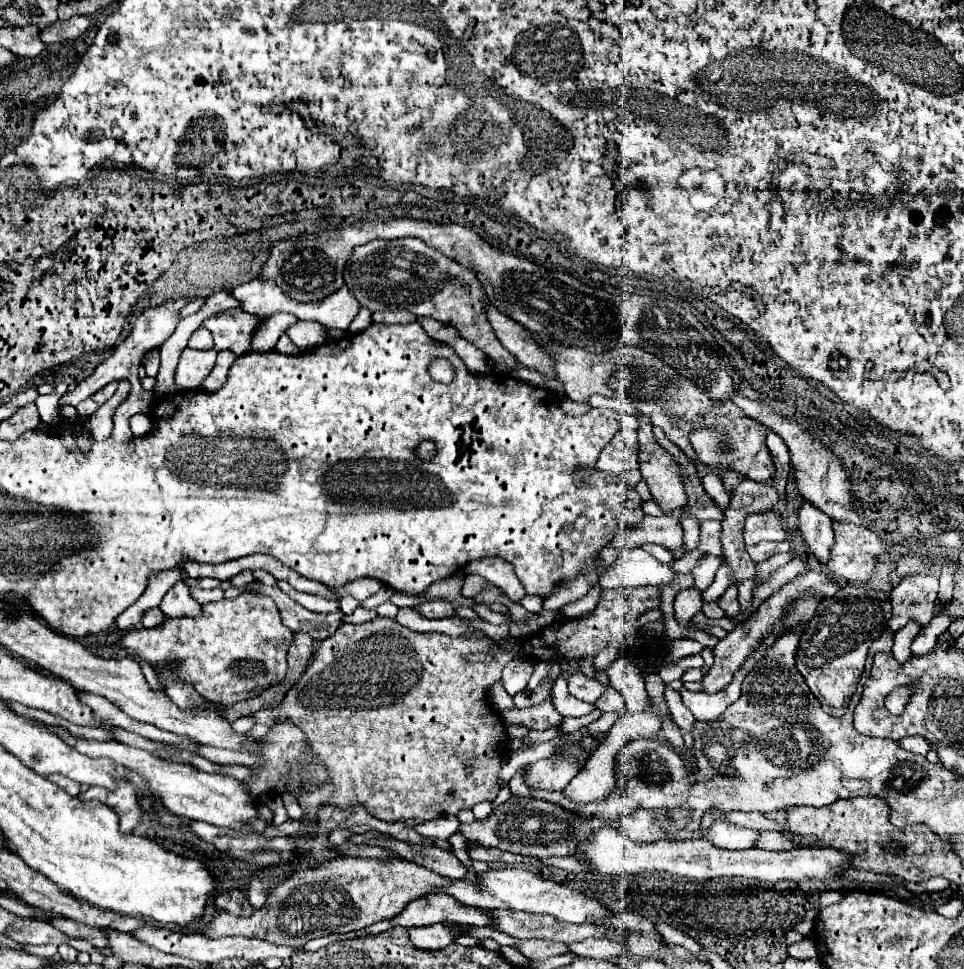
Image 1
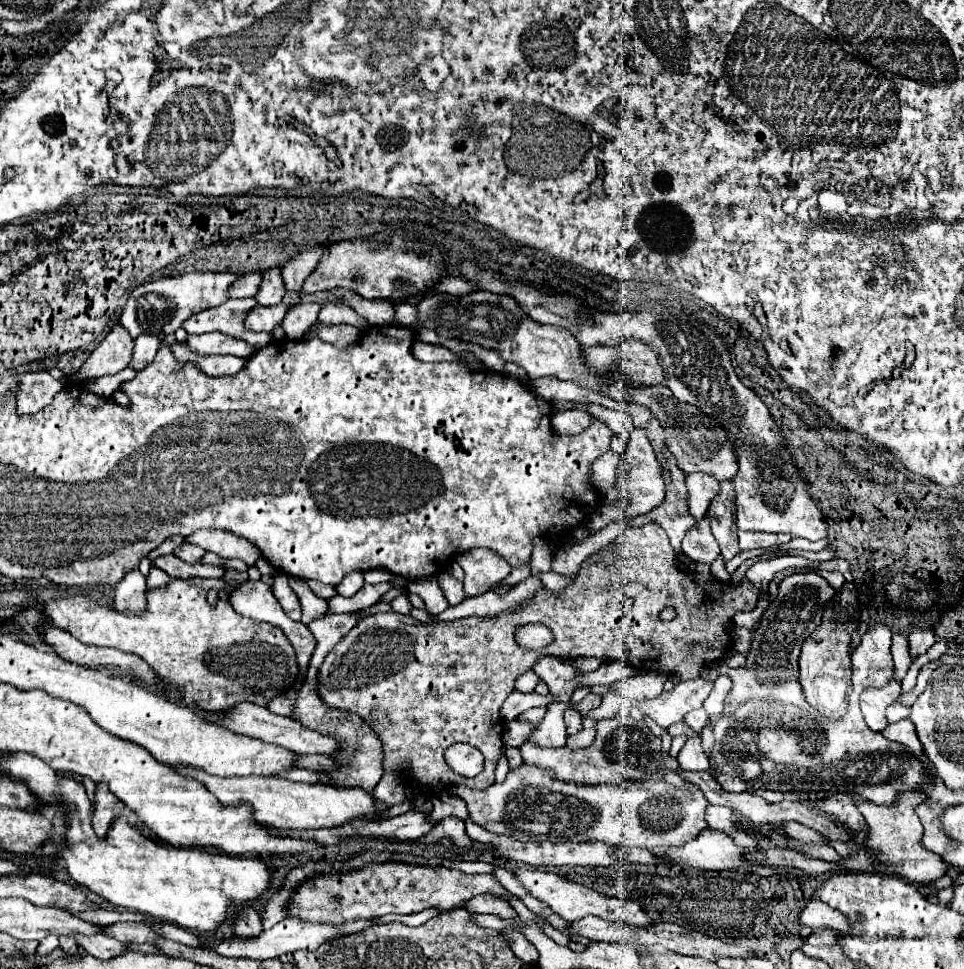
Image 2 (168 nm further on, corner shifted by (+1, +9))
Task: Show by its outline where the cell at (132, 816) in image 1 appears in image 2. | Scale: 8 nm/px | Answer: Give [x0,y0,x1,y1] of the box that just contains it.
[93,785,129,837]

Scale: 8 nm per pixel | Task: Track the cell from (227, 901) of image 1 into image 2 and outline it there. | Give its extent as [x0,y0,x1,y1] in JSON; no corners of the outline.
[233,905,261,937]

